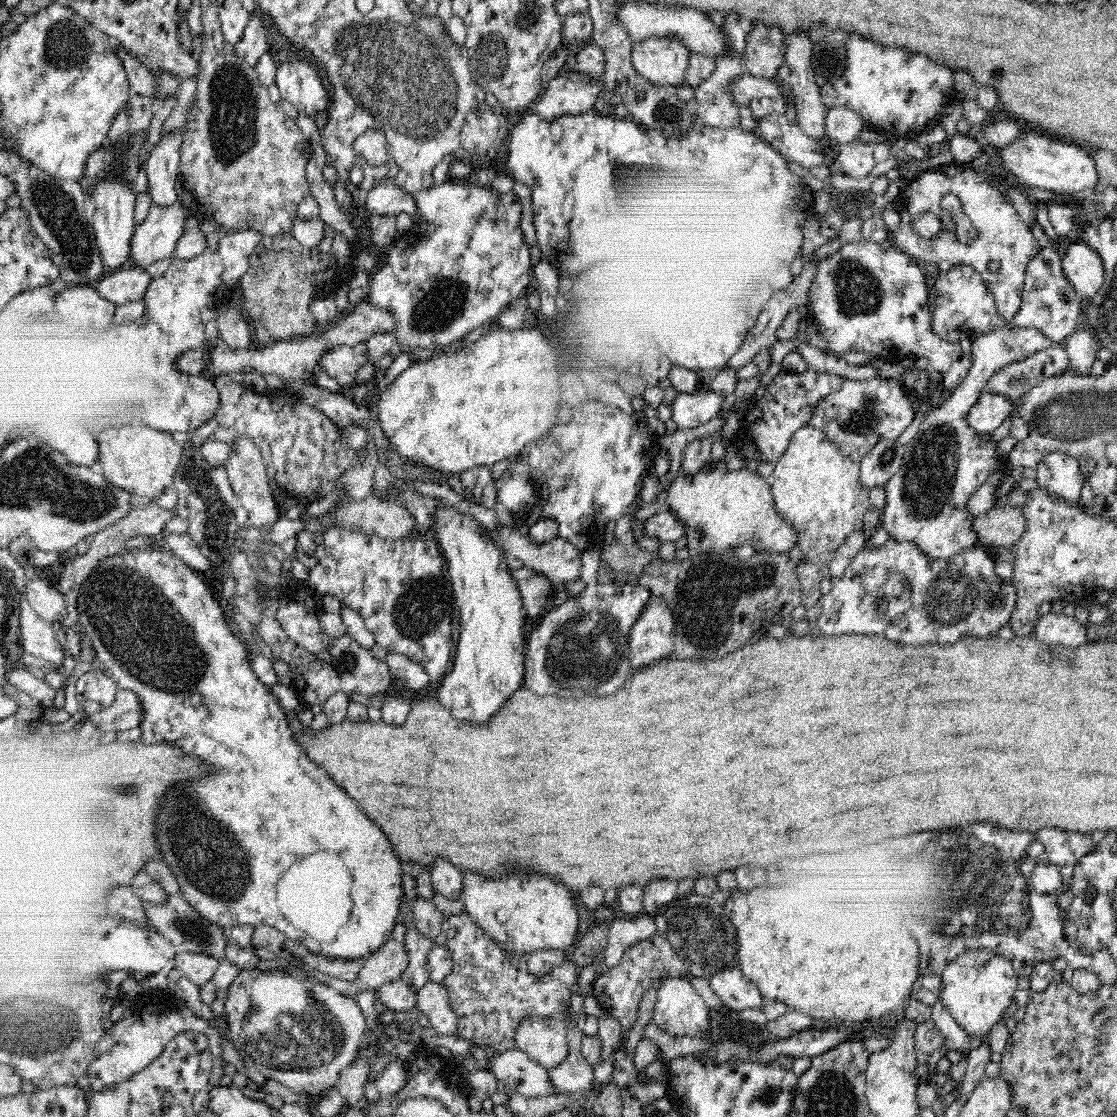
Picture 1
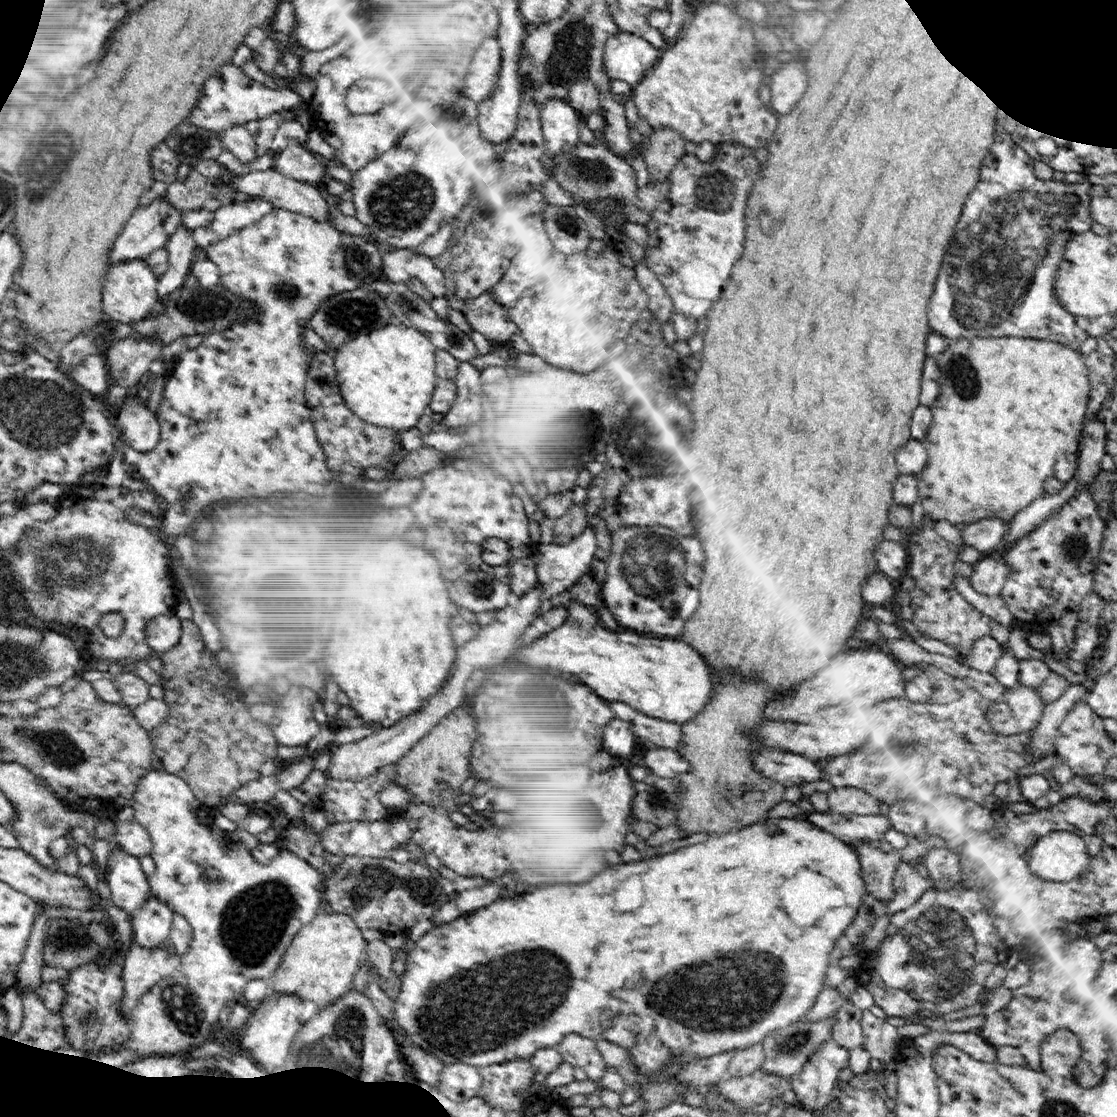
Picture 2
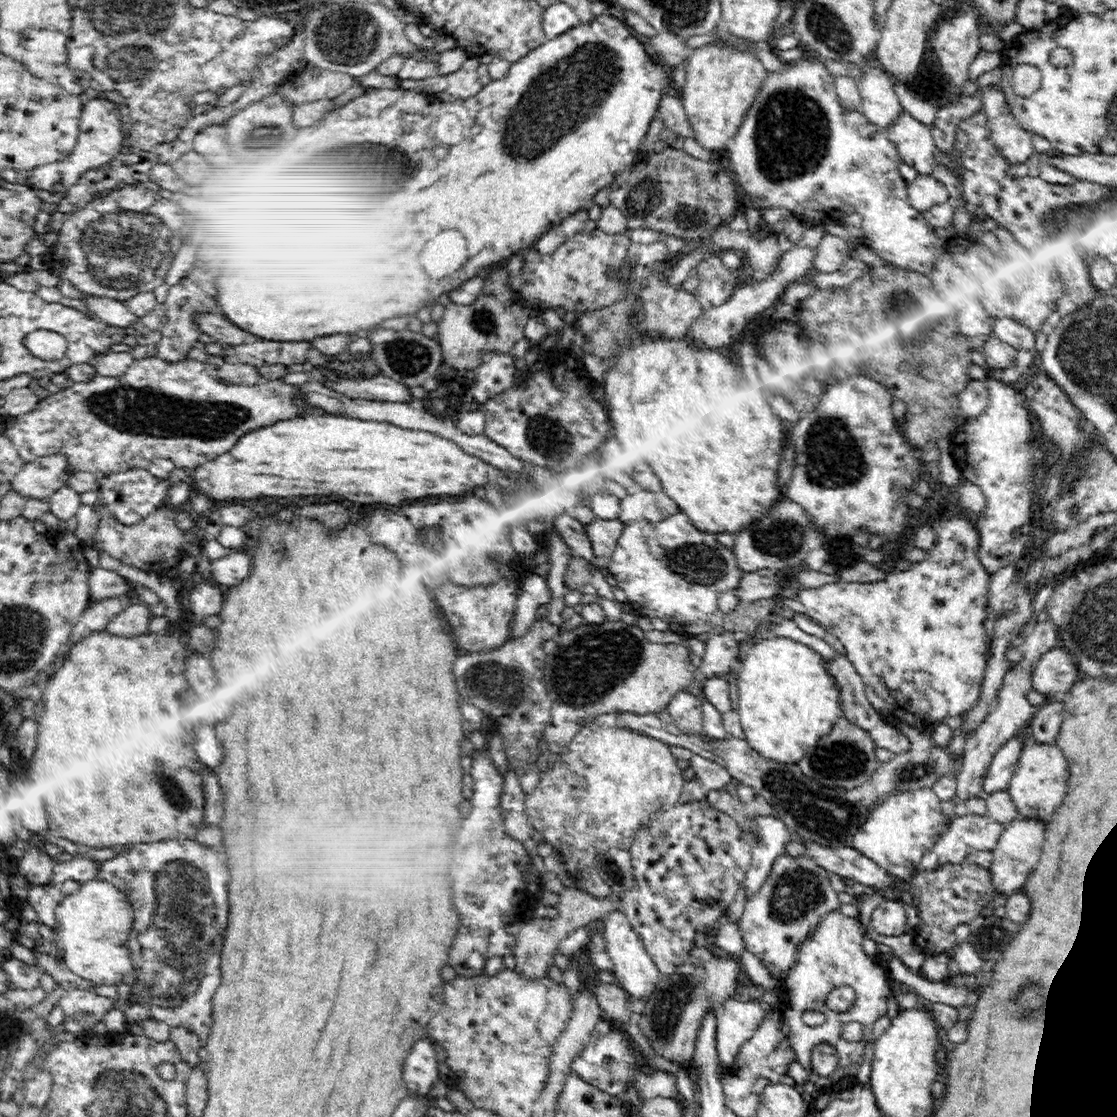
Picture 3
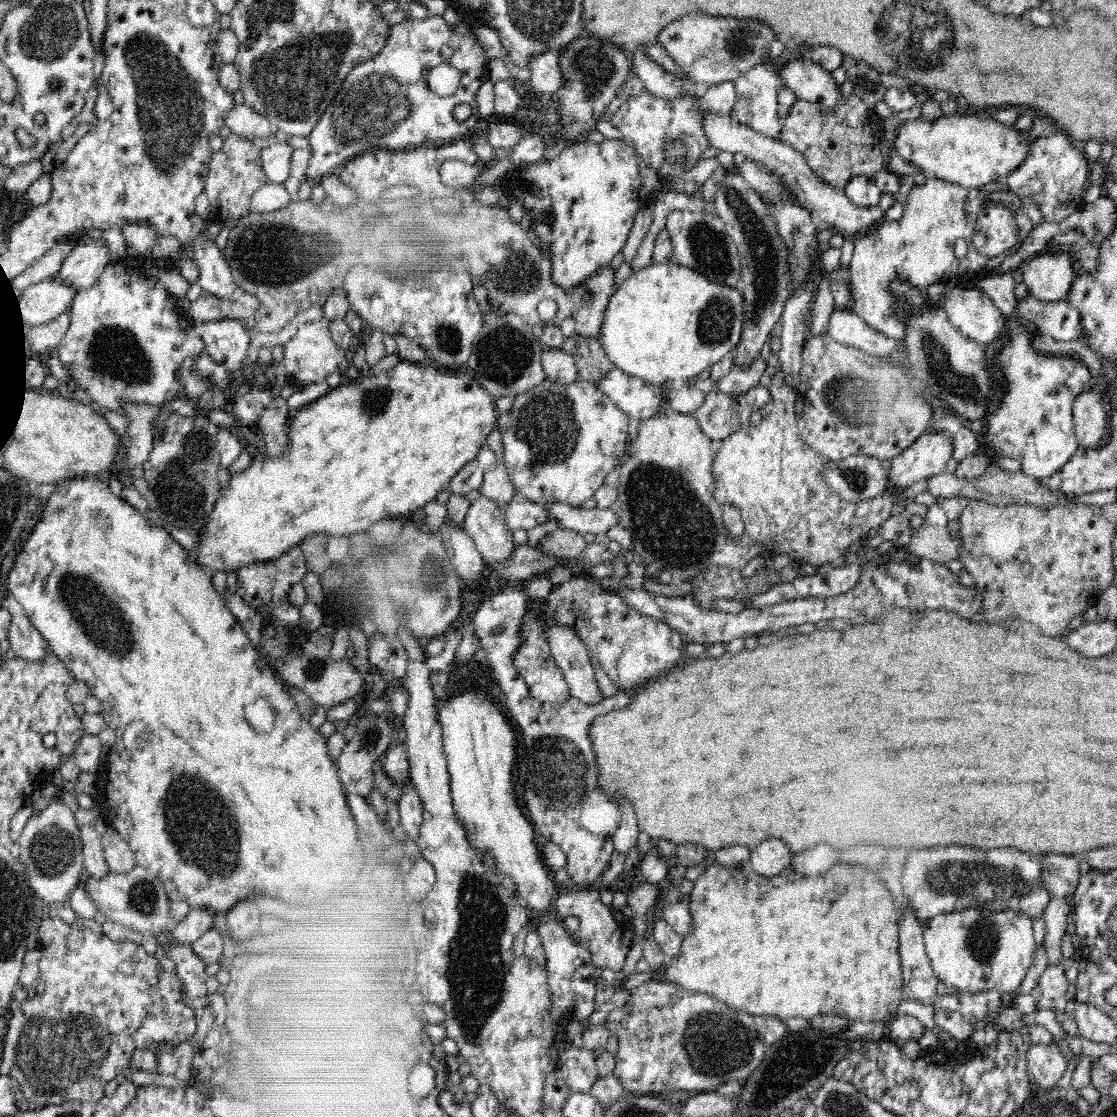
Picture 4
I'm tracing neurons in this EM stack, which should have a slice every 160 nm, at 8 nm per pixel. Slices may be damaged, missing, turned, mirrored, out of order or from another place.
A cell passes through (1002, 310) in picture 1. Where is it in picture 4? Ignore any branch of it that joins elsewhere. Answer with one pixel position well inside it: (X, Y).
(920, 247)

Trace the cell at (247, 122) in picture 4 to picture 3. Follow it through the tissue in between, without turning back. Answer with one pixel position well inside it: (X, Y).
(1076, 290)

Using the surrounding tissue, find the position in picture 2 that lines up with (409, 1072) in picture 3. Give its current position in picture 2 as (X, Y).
(803, 73)

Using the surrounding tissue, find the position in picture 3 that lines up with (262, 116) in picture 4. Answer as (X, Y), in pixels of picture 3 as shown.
(1063, 313)

